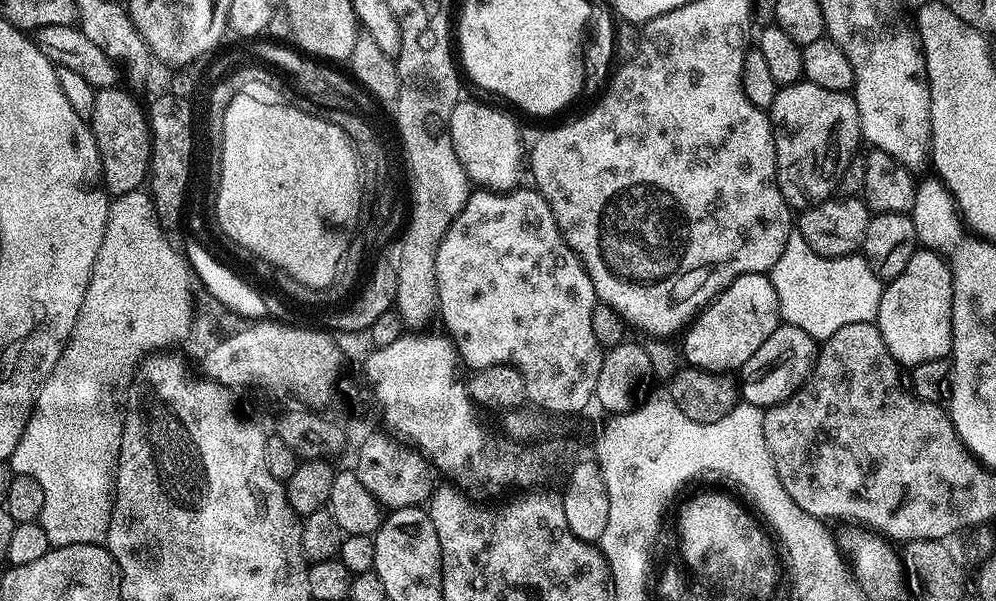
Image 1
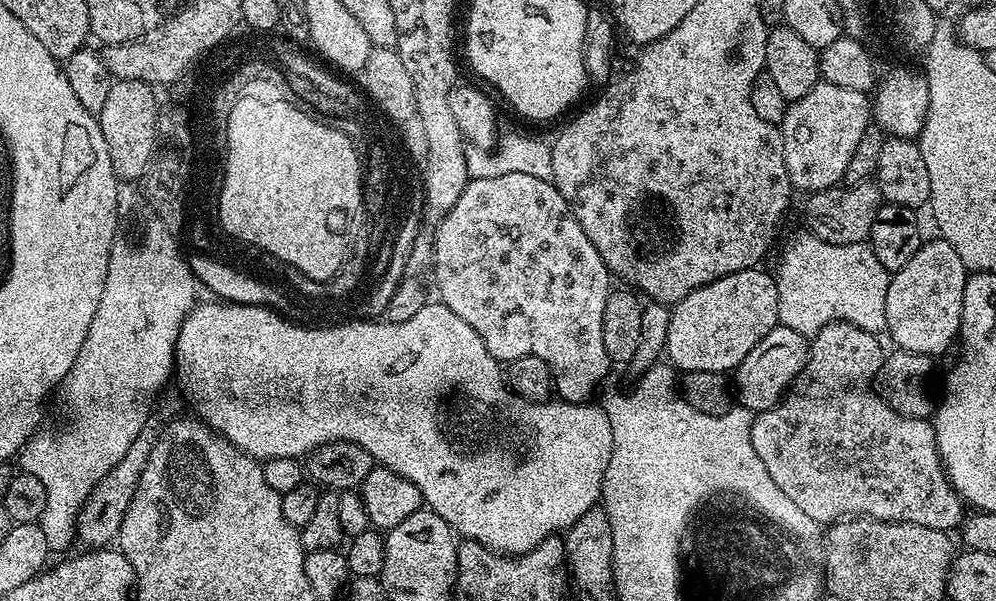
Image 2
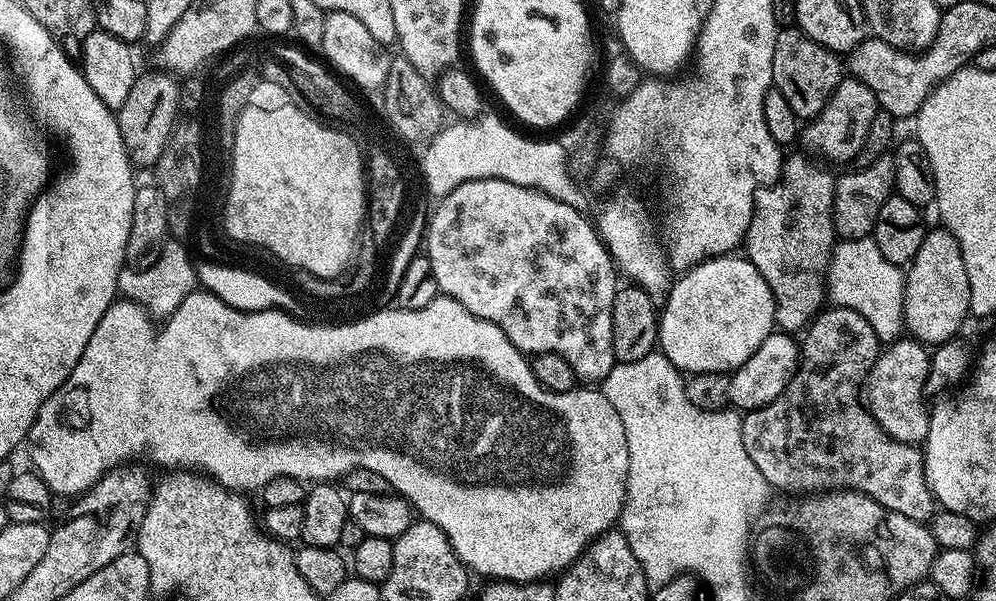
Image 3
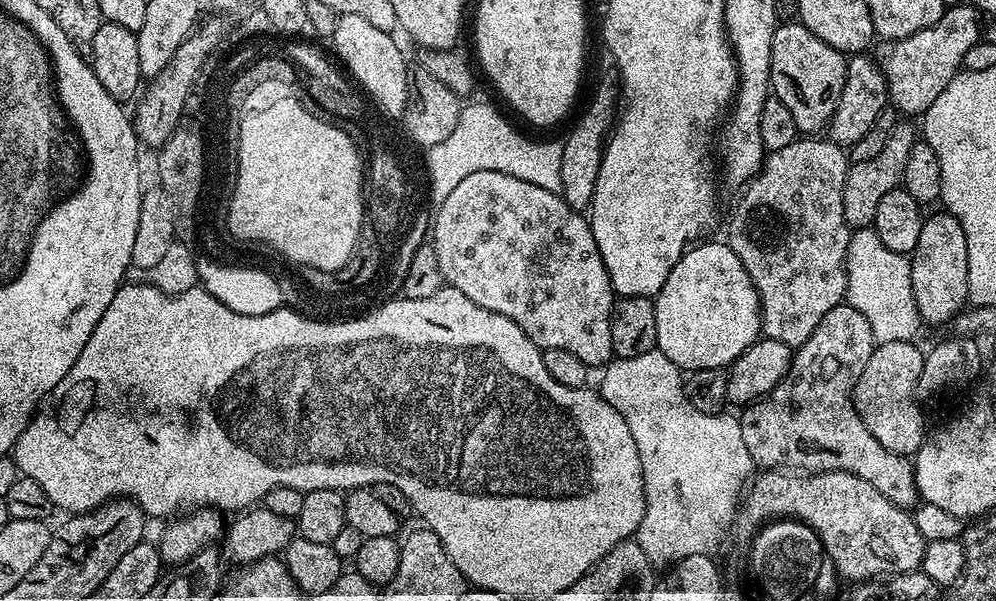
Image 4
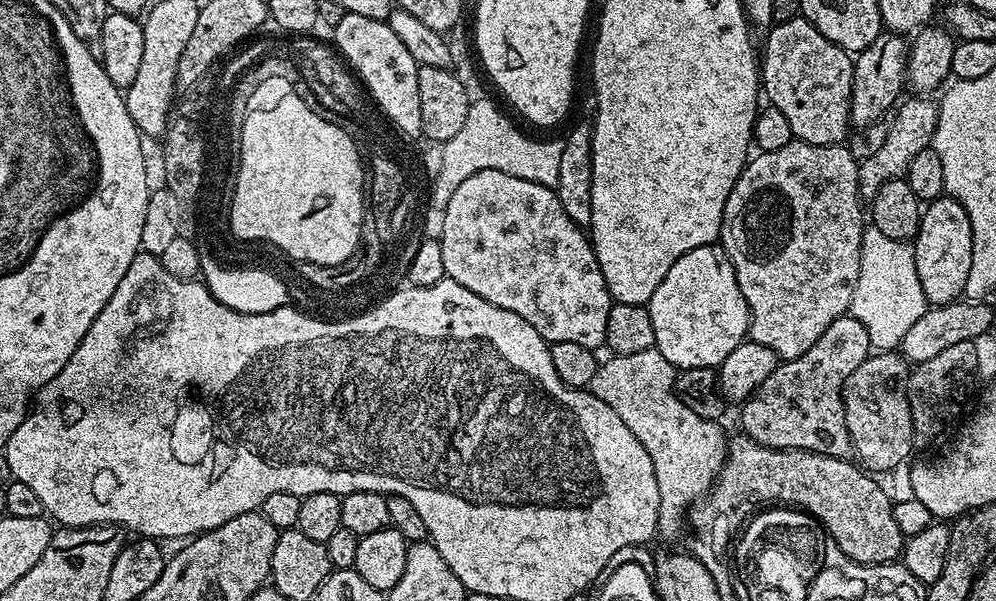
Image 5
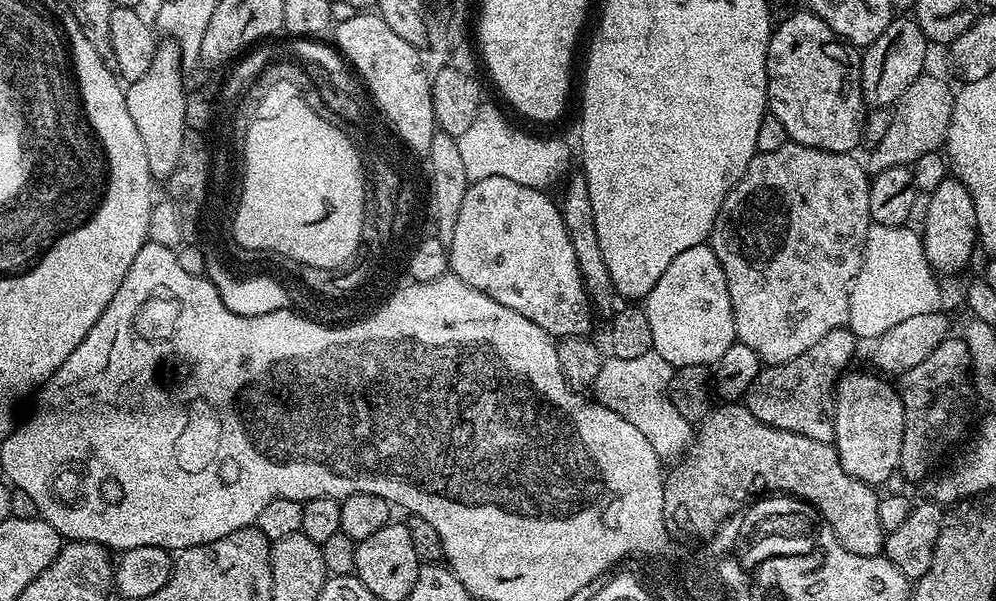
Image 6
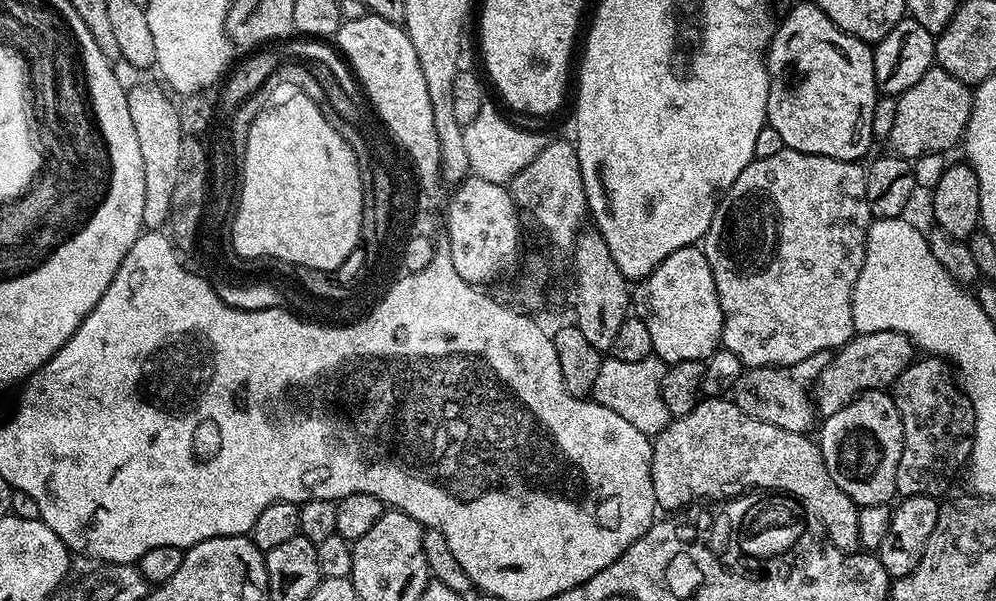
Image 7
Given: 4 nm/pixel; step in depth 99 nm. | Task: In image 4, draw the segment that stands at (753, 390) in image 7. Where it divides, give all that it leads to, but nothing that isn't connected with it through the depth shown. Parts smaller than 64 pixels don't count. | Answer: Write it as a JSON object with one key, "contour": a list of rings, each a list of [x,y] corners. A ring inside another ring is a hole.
{"contour":[[[847,302],[834,306],[834,310],[830,310],[830,314],[826,314],[826,318],[822,318],[822,322],[818,322],[814,334],[810,334],[810,338],[806,338],[806,342],[802,347],[795,349],[792,365],[788,367],[788,372],[782,378],[782,382],[778,382],[778,386],[774,386],[774,390],[770,390],[763,400],[755,400],[753,404],[747,405],[741,411],[744,413],[739,413],[738,419],[742,426],[742,442],[746,442],[746,450],[750,450],[753,465],[759,466],[764,470],[795,470],[805,474],[814,472],[845,472],[846,474],[854,474],[866,482],[870,482],[870,486],[874,486],[874,490],[878,490],[878,494],[882,494],[882,498],[886,498],[894,506],[905,510],[915,509],[918,503],[918,493],[916,490],[916,469],[913,461],[907,456],[899,456],[890,450],[886,450],[886,446],[882,446],[874,438],[874,434],[870,434],[870,430],[866,430],[866,426],[852,405],[854,386],[858,382],[862,370],[866,370],[866,362],[870,362],[870,354],[875,350],[876,346],[876,339],[870,330],[870,322],[866,322],[866,318],[862,318],[862,314],[858,314],[858,310],[851,308]]]}

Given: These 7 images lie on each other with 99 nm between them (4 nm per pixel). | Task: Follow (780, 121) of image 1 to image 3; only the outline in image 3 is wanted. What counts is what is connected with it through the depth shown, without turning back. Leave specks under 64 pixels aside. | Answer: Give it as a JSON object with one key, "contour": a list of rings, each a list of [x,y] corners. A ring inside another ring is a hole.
{"contour":[[[851,78],[841,79],[840,85],[826,101],[821,112],[803,125],[798,137],[799,143],[801,145],[804,143],[805,153],[813,157],[821,156],[821,158],[816,157],[821,161],[833,160],[836,164],[844,164],[847,160],[848,163],[855,161],[862,142],[866,142],[870,122],[874,122],[874,114],[877,110],[874,94],[870,94],[870,90],[862,86],[862,82]]]}

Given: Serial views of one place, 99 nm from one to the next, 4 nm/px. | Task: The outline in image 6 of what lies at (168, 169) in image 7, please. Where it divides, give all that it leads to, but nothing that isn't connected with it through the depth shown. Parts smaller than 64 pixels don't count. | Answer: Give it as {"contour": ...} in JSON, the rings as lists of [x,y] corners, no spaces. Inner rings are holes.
{"contour":[[[165,39],[163,44],[157,43],[148,62],[148,69],[142,74],[140,80],[127,85],[124,97],[126,98],[126,110],[130,110],[130,118],[134,118],[134,126],[138,126],[138,132],[143,132],[142,140],[148,140],[146,151],[150,151],[148,158],[150,170],[164,175],[168,172],[166,165],[170,159],[170,144],[179,139],[180,119],[183,105],[180,100],[179,73],[177,61],[179,51],[173,48],[174,39]]]}

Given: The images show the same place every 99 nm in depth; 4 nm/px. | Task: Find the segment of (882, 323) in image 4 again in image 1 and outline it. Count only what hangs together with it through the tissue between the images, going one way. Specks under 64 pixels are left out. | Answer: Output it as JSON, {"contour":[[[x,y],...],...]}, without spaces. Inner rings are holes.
{"contour":[[[798,230],[786,238],[786,250],[774,262],[770,275],[778,294],[781,321],[806,330],[817,342],[828,340],[842,326],[875,321],[884,293],[884,284],[870,270],[863,255],[823,256],[804,241]]]}

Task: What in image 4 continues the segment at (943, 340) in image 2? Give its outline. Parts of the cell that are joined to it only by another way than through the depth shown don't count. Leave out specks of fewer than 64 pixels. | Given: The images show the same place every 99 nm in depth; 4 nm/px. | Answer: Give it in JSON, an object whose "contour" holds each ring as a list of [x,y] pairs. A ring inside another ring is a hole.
{"contour":[[[939,210],[929,215],[922,226],[922,234],[918,234],[918,246],[910,253],[912,262],[912,293],[916,309],[921,321],[927,324],[944,324],[955,321],[968,304],[968,255],[966,254],[966,234],[962,234],[962,226],[958,218],[954,218],[947,210]]]}

